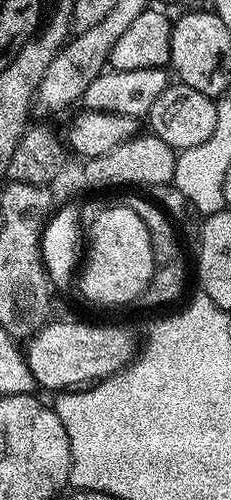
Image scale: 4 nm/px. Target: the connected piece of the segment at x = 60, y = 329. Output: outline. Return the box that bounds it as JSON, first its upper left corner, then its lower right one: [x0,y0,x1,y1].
[23,320,139,390]

